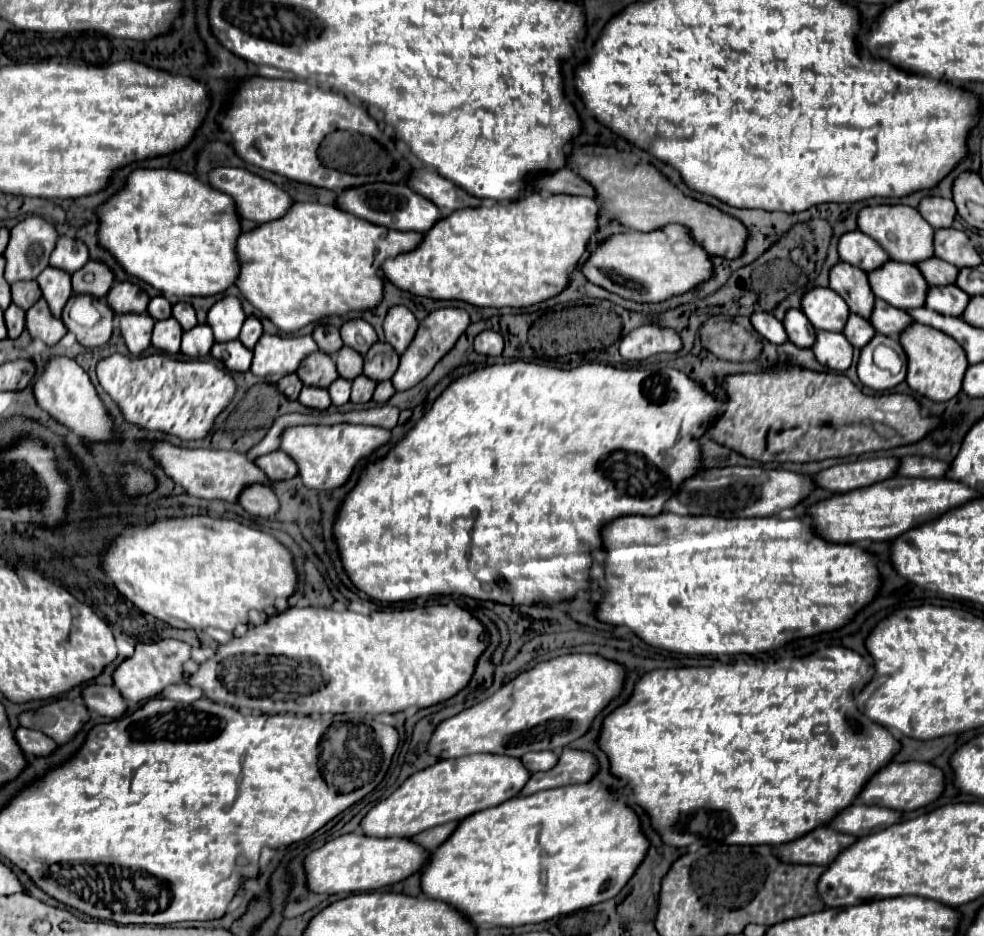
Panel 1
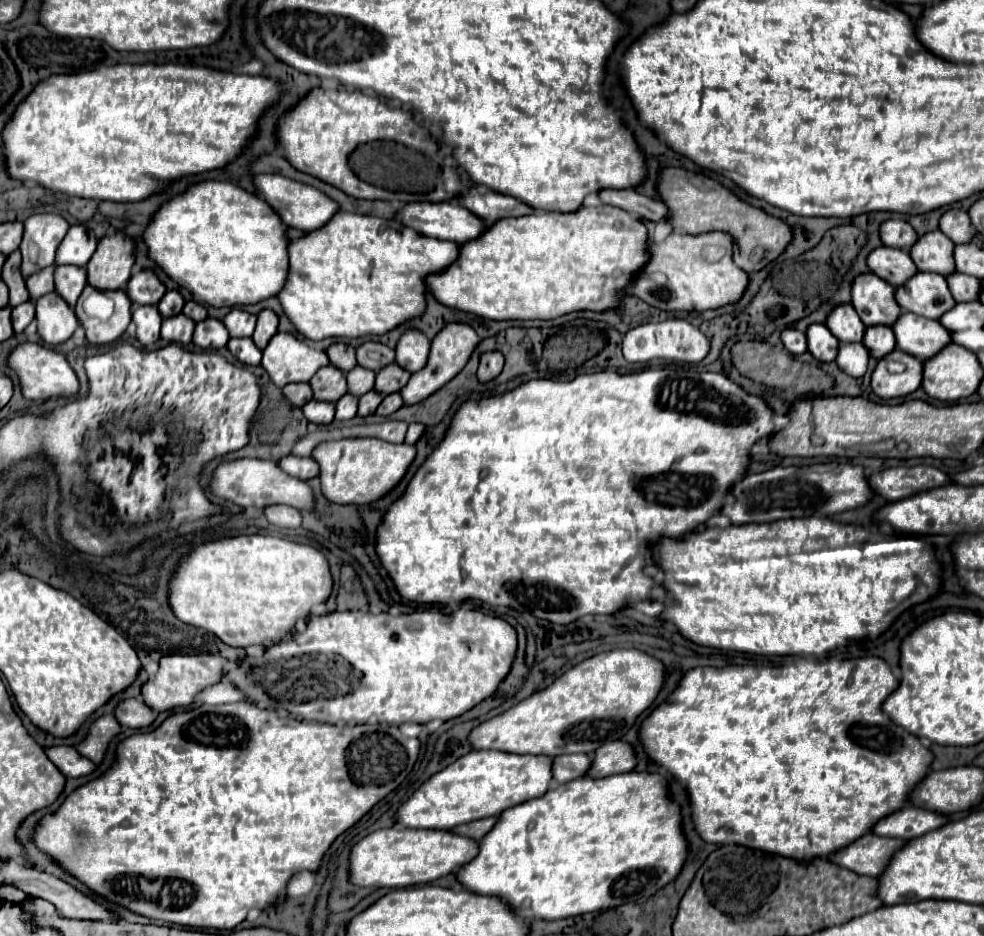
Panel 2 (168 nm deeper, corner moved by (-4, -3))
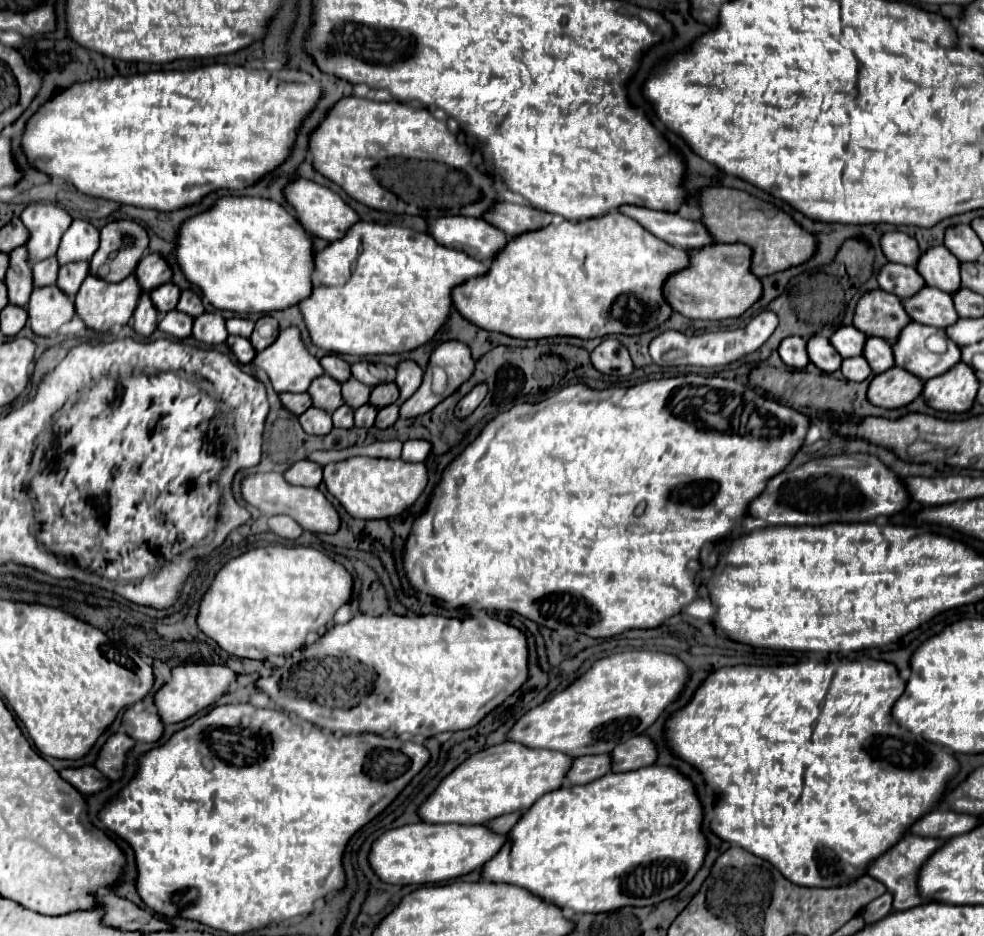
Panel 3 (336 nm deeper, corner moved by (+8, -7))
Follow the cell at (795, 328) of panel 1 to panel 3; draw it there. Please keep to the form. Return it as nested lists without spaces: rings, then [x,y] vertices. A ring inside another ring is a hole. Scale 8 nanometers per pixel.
[[[815,335],[809,339],[807,343],[807,353],[809,353],[809,359],[825,373],[833,373],[841,367],[841,361],[843,357],[833,349],[833,345],[829,343],[829,339],[821,337],[821,335]]]

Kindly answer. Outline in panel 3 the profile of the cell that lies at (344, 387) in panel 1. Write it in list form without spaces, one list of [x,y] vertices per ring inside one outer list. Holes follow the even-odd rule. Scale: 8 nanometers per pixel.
[[[343,405],[341,409],[337,409],[333,413],[333,425],[335,427],[343,427],[343,429],[351,429],[355,425],[355,421],[353,421],[353,409],[349,405]]]

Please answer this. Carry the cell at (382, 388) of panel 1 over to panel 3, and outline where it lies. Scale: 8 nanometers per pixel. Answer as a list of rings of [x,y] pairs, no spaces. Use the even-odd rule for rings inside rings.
[[[393,403],[393,405],[385,407],[385,409],[379,409],[375,427],[379,427],[379,429],[387,429],[387,427],[395,425],[397,419],[399,419],[399,403]]]

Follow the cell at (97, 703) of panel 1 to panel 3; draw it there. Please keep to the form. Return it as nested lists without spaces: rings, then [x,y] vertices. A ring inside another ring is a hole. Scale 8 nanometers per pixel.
[[[153,696],[127,708],[123,715],[123,729],[139,743],[157,743],[163,737],[165,725],[157,713]]]

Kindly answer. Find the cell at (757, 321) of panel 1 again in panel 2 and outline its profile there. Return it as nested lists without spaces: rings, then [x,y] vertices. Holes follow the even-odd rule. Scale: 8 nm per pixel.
[[[787,327],[781,331],[781,341],[785,345],[785,349],[789,349],[793,355],[799,355],[799,353],[805,353],[807,351],[807,337],[805,333],[793,329],[793,327]]]

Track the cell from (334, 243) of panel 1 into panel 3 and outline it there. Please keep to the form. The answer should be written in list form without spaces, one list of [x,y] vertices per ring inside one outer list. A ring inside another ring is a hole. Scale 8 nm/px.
[[[359,221],[351,231],[315,255],[317,275],[313,277],[313,295],[299,303],[307,329],[317,347],[341,355],[395,355],[413,351],[429,343],[449,321],[453,313],[451,291],[467,279],[483,277],[489,267],[473,257],[439,245],[429,233],[407,227]]]

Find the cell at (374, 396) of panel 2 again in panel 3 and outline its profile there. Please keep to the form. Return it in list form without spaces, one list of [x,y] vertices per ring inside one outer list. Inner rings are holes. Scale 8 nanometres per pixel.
[[[367,403],[355,411],[355,427],[373,427],[375,417],[377,417],[377,409],[373,409],[373,405]]]

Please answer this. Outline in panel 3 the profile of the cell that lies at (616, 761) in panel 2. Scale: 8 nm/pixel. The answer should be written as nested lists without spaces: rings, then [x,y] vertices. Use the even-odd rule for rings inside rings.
[[[637,735],[613,751],[613,771],[635,771],[647,765],[653,765],[657,761],[657,745],[647,735]]]

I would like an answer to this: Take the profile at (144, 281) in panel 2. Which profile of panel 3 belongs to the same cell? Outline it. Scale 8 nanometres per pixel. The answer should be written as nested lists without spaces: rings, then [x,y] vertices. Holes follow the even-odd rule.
[[[159,253],[143,255],[135,273],[137,273],[137,279],[139,279],[143,291],[151,291],[151,289],[171,281],[171,277],[173,277],[173,269]]]

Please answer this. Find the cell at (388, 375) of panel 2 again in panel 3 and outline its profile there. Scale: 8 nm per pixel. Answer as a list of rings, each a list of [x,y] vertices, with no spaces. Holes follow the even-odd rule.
[[[383,383],[383,385],[377,385],[373,391],[371,391],[371,399],[369,403],[377,409],[383,409],[391,403],[395,403],[399,399],[399,389],[395,383]]]

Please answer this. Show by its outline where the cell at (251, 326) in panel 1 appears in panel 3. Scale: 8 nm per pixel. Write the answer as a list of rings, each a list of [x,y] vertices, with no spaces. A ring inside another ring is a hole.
[[[267,315],[267,317],[261,317],[257,321],[255,331],[249,339],[257,351],[263,351],[265,347],[269,347],[277,339],[277,335],[279,335],[279,323],[277,323],[277,319]]]

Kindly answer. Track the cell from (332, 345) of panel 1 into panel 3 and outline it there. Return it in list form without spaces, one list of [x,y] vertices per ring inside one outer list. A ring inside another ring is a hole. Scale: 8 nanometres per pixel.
[[[327,355],[321,359],[321,365],[327,375],[337,379],[339,383],[345,383],[351,377],[351,367],[347,361],[343,361],[339,355]]]

